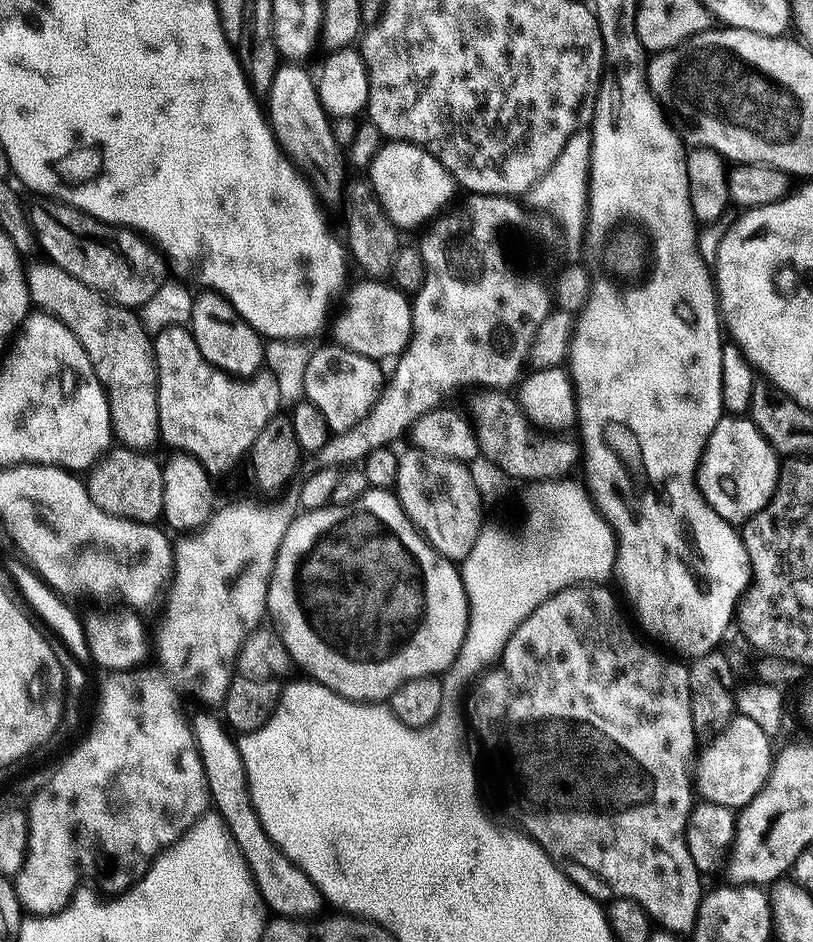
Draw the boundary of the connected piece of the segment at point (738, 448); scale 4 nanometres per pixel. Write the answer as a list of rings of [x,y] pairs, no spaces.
[[[724,414],[720,417],[708,436],[695,474],[695,483],[700,487],[704,501],[733,526],[743,525],[744,521],[767,506],[776,493],[782,463],[758,426],[754,426],[750,418],[741,416]]]

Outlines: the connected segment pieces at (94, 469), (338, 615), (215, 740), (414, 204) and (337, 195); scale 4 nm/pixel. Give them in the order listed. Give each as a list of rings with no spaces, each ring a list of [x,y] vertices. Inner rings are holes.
[[[121,446],[109,447],[108,451],[92,465],[86,476],[90,502],[114,518],[126,518],[139,524],[156,524],[163,517],[161,461],[147,451],[136,452]]]
[[[369,488],[354,502],[349,504],[325,503],[326,506],[317,506],[301,511],[280,543],[280,549],[274,562],[272,577],[268,583],[268,610],[267,615],[272,616],[275,631],[279,633],[286,650],[292,655],[293,665],[304,671],[316,683],[334,690],[339,696],[348,700],[361,702],[384,702],[406,682],[423,676],[443,674],[451,668],[460,649],[460,641],[468,629],[468,596],[462,587],[462,576],[459,571],[452,572],[453,565],[445,561],[430,547],[427,540],[412,526],[412,519],[404,512],[395,491],[387,488]]]
[[[200,714],[196,718],[194,716],[190,723],[196,748],[202,758],[209,799],[217,815],[223,818],[231,836],[235,838],[267,909],[274,910],[273,913],[283,919],[319,917],[325,911],[325,893],[320,892],[316,883],[292,860],[286,858],[284,852],[266,834],[249,797],[248,779],[245,776],[245,766],[242,765],[239,745],[234,738],[232,740],[228,736],[229,731],[219,717],[216,719],[208,714]]]
[[[406,140],[381,143],[378,154],[366,169],[366,176],[371,183],[373,192],[376,193],[377,198],[380,200],[380,205],[386,210],[386,214],[390,217],[393,224],[400,230],[416,228],[419,224],[424,226],[435,220],[453,203],[452,195],[458,192],[456,181],[444,169],[438,157],[431,156],[427,148],[419,144],[409,144]]]
[[[304,66],[277,68],[266,100],[266,119],[280,149],[304,174],[313,192],[325,205],[340,204],[346,192],[346,156],[332,133],[330,117],[320,101],[320,90],[313,73],[311,76]]]

